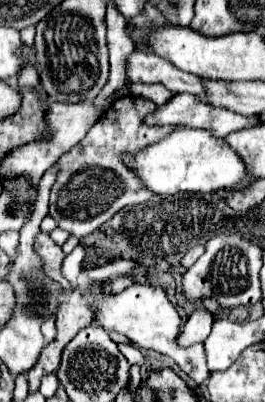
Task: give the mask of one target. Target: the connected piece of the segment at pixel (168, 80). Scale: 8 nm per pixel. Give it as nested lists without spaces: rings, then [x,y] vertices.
[[[138,49],[132,51],[126,59],[126,75],[130,83],[144,83],[144,85],[162,83],[172,93],[192,93],[204,99],[204,87],[200,77],[176,69],[166,59],[154,53],[144,53]]]

